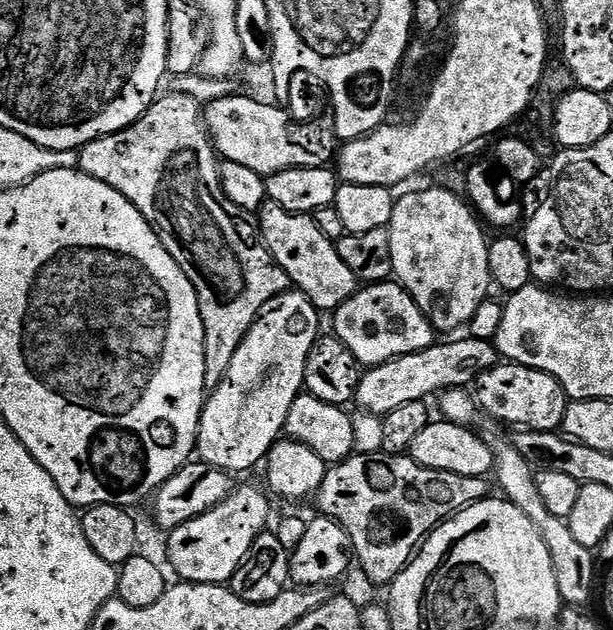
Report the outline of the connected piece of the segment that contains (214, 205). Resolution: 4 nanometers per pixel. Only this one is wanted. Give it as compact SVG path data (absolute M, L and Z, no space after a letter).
M183 94L160 95L154 103L127 129L84 145L79 152L79 169L101 179L113 187L141 215L161 239L165 251L185 271L189 283L197 291L197 303L201 307L201 319L205 327L205 383L213 390L221 383L237 347L251 330L260 311L277 295L292 288L289 275L273 259L267 246L257 236L257 221L254 216L237 207L223 194L223 184L219 178L220 158L215 146L207 135L203 124L203 109L199 102Z

